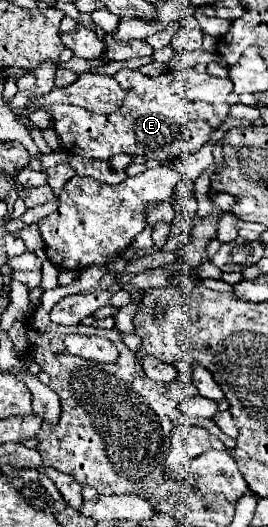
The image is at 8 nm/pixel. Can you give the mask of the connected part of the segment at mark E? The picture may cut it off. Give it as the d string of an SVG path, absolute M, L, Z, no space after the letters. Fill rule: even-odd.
M120 68L112 78L126 92L124 104L114 114L102 116L70 104L52 104L44 108L54 122L62 146L70 154L108 160L114 154L126 152L158 162L182 154L196 154L210 140L212 132L224 124L230 106L240 102L230 80L214 78L208 72L196 72L194 68L164 72L156 78L144 76L138 70Z

